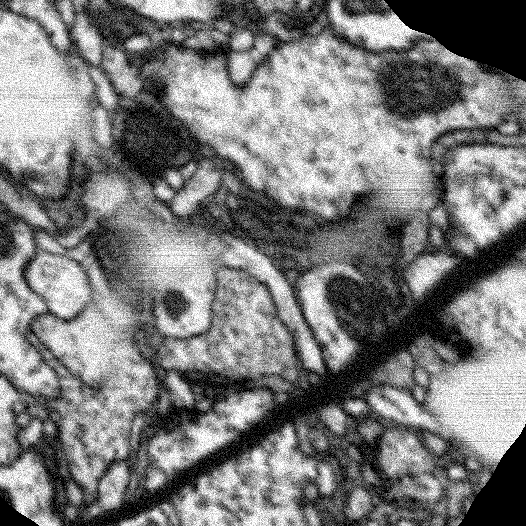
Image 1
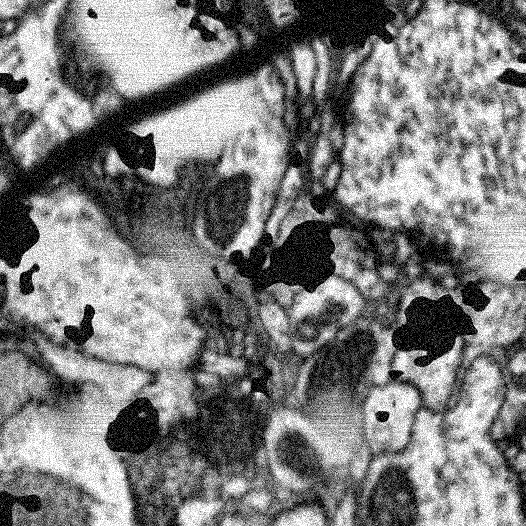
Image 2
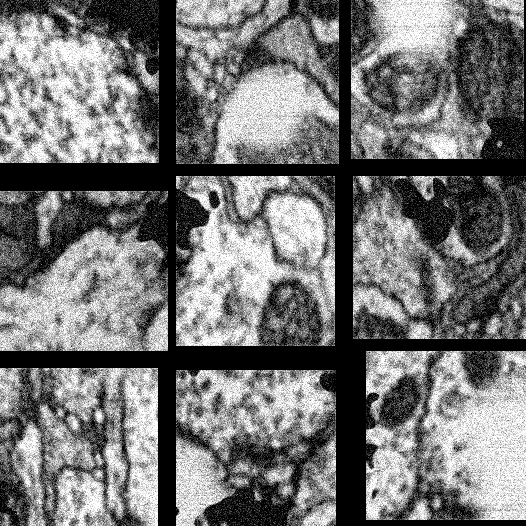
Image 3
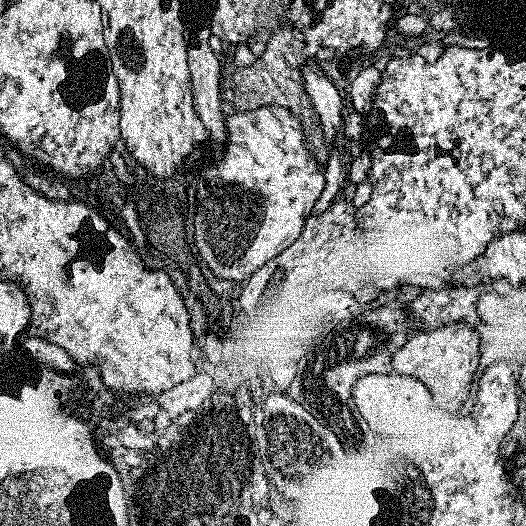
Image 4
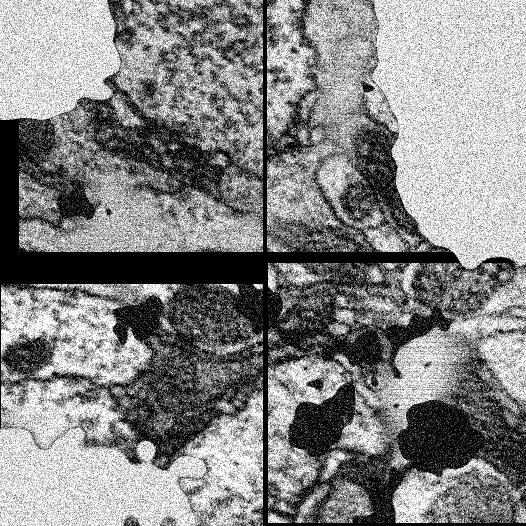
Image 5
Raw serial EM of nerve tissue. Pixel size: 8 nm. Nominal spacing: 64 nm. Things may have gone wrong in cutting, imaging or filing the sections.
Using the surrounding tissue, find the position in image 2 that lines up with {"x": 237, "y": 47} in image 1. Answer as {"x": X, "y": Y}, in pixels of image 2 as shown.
{"x": 97, "y": 391}

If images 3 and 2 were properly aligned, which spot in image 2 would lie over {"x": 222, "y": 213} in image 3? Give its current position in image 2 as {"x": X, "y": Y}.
{"x": 461, "y": 398}

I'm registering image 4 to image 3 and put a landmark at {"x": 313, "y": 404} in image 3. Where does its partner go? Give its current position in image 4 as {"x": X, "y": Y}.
{"x": 389, "y": 199}

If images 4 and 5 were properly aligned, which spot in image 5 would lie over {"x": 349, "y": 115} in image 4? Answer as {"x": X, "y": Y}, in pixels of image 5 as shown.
{"x": 147, "y": 137}

